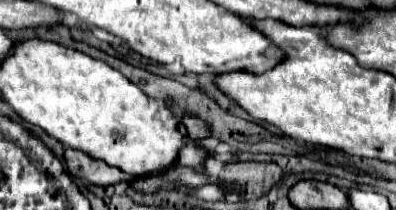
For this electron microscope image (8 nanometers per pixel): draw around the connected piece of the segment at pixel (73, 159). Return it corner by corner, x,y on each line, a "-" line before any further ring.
65,147
63,159
65,159
65,163
69,167
69,173
73,177
85,179
89,183
115,185
119,181
129,181
129,177
123,175
123,171
119,171
117,167
107,167
105,163
93,161
93,159
89,159
89,155
83,155
83,151
79,151
79,149

